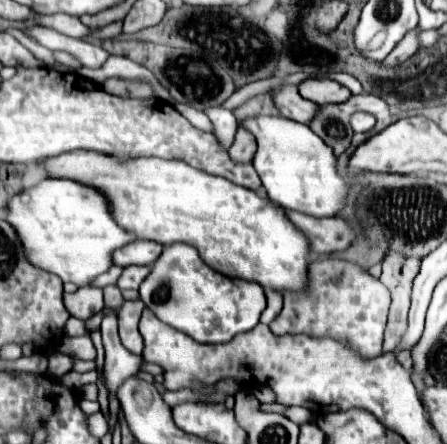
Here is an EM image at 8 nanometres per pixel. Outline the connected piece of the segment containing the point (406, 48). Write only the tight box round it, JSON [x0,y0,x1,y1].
[384,28,422,66]

